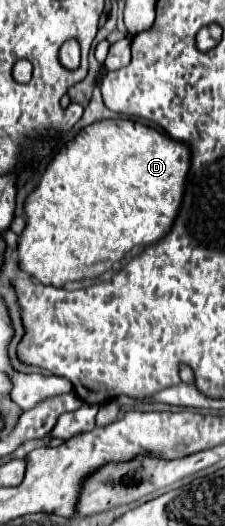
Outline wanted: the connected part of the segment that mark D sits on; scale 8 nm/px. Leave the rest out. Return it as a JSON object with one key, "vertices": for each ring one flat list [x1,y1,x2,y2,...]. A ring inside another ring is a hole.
{"vertices":[[116,118,116,120,100,120,100,122,94,122,94,124,86,126,86,128,82,128,72,140,68,140,52,156,52,160,46,166,46,172,42,174,40,184,24,200,26,226,24,226,22,234,18,236,18,266,20,266,20,270,30,274,32,278,40,280,42,284,52,284,52,286,58,286,58,288,64,286,66,282,80,282,80,280,100,282,102,274,110,272,112,266,116,262,120,262,126,256,126,252,130,252,134,246,138,246,138,244,142,244,142,246,154,244,162,236,166,236,166,232,170,232,172,222,174,222,174,218,178,214,178,208,180,208,180,200,182,200,184,180,186,180,186,174,188,174,188,168,190,168,190,150,186,148,186,144,180,144,180,142,168,138,168,136,162,136,154,128,144,126,140,122]]}

